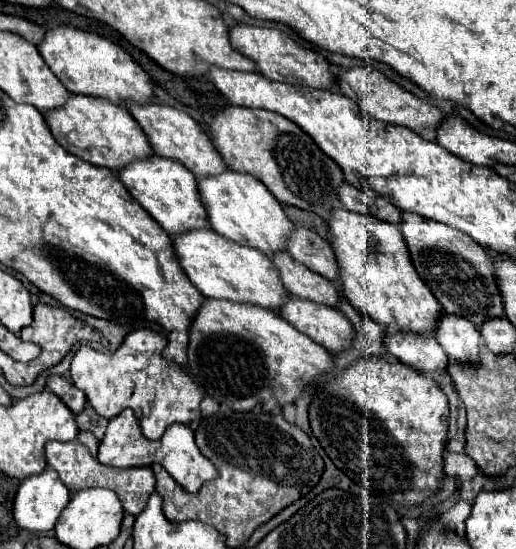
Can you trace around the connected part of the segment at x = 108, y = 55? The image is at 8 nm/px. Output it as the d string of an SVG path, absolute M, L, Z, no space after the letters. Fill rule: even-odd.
M65 24L55 26L47 30L43 40L37 44L37 50L51 68L51 72L73 94L99 96L121 106L125 106L129 100L143 104L153 96L151 80L143 72L143 68L135 64L135 60L121 46L95 32L87 32Z

